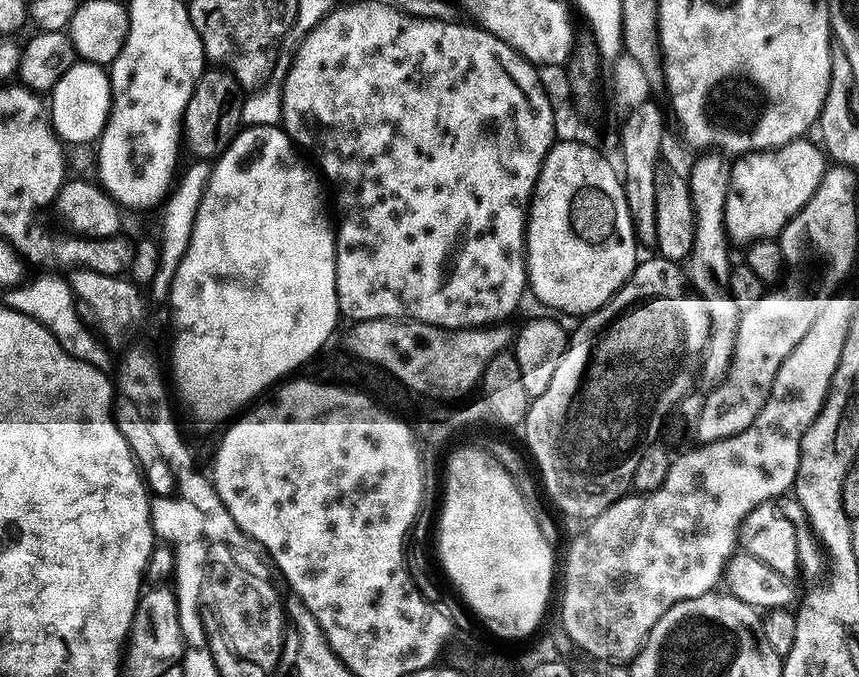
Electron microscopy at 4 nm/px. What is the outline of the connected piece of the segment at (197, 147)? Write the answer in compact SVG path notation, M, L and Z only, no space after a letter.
M221 66L205 67L190 94L190 102L184 108L182 121L183 143L193 152L192 156L196 160L211 161L219 157L220 153L227 148L229 142L241 129L245 97L234 74L230 74Z

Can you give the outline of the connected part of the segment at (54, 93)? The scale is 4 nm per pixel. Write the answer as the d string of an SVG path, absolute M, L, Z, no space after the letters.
M77 62L66 70L50 93L50 115L57 136L65 145L88 144L99 141L112 111L110 76L99 64Z

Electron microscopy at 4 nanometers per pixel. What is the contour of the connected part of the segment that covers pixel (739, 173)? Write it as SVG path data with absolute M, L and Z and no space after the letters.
M808 138L791 140L780 148L757 150L744 155L731 165L732 180L728 183L728 197L724 207L724 226L733 241L751 242L761 238L775 237L806 206L808 199L818 190L826 171L825 153L819 143L811 144Z

